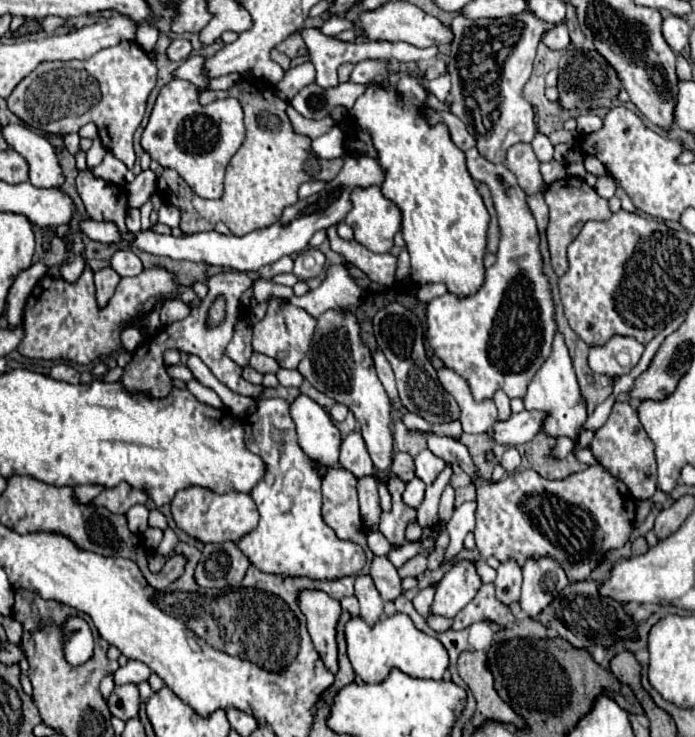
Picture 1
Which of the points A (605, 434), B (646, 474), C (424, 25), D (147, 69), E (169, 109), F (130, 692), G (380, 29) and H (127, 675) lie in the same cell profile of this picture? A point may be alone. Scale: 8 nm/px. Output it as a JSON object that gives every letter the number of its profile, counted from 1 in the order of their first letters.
{"A":1,"B":1,"C":2,"D":3,"E":4,"F":5,"G":2,"H":6}

